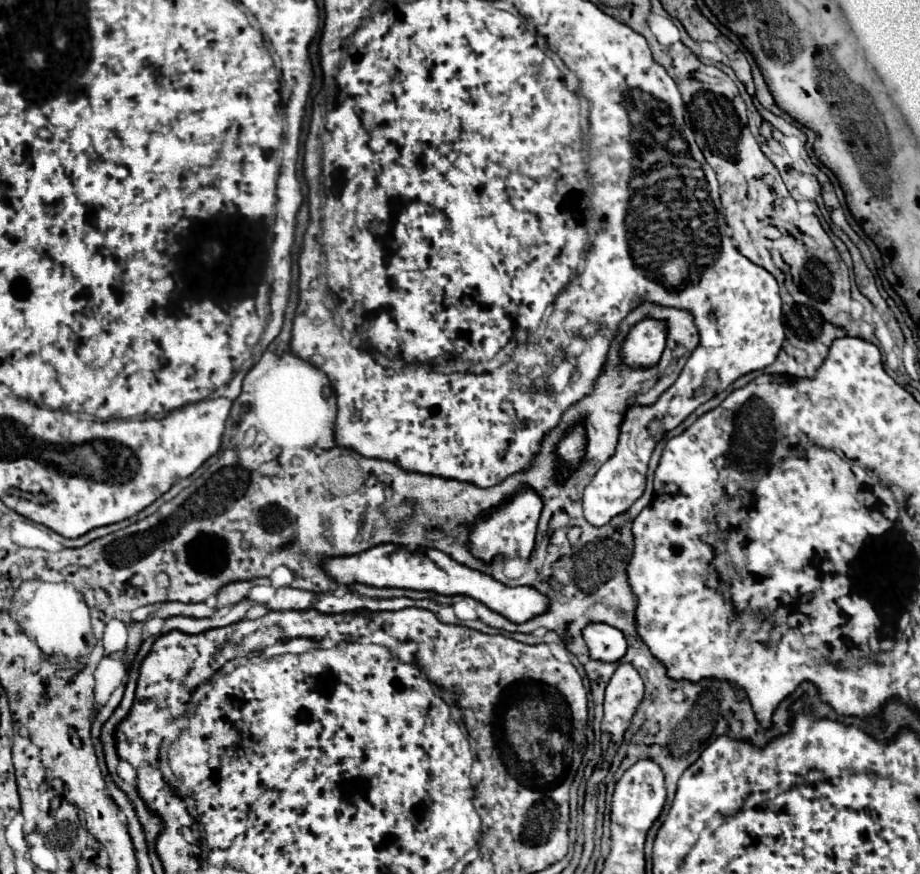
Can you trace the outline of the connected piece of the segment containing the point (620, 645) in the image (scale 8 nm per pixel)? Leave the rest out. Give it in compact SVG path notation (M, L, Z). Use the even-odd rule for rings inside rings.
M587 623L583 627L583 639L597 661L619 661L627 651L627 641L623 633L607 623Z

